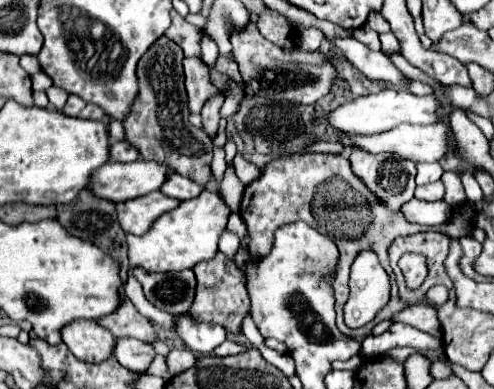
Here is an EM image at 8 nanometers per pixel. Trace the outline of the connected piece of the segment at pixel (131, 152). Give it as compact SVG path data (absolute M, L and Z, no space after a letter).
M117 141L109 147L109 159L119 161L119 163L129 163L129 161L137 161L139 155L137 155L137 149L133 145Z

